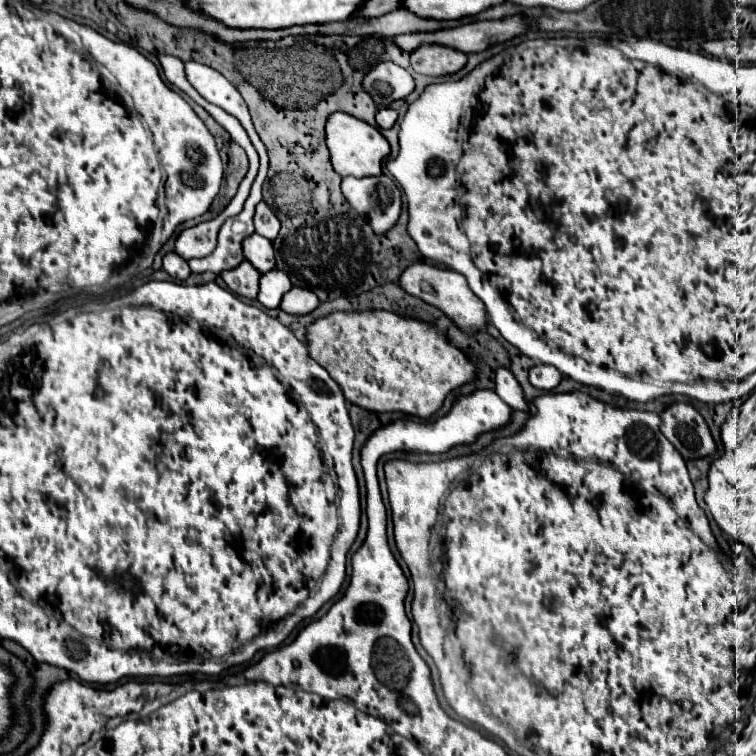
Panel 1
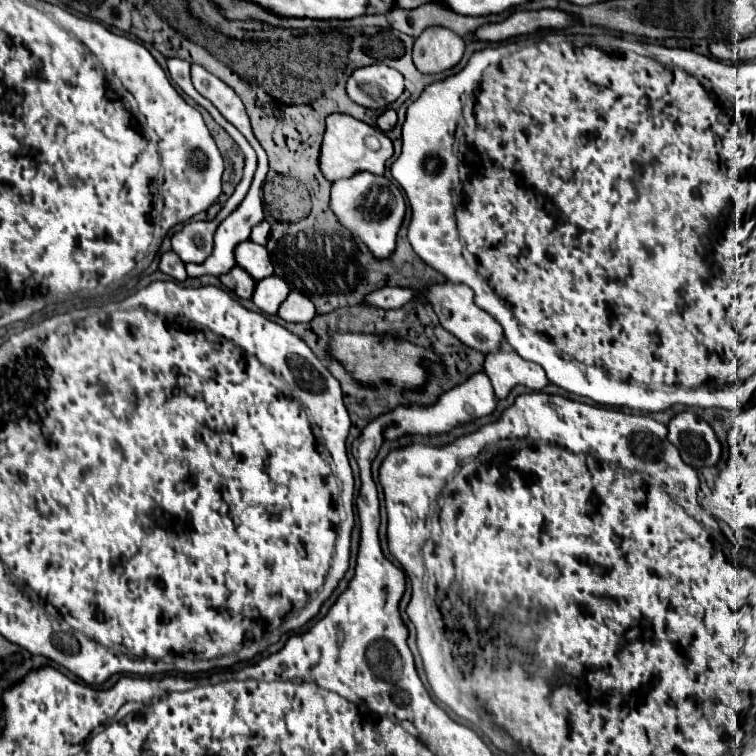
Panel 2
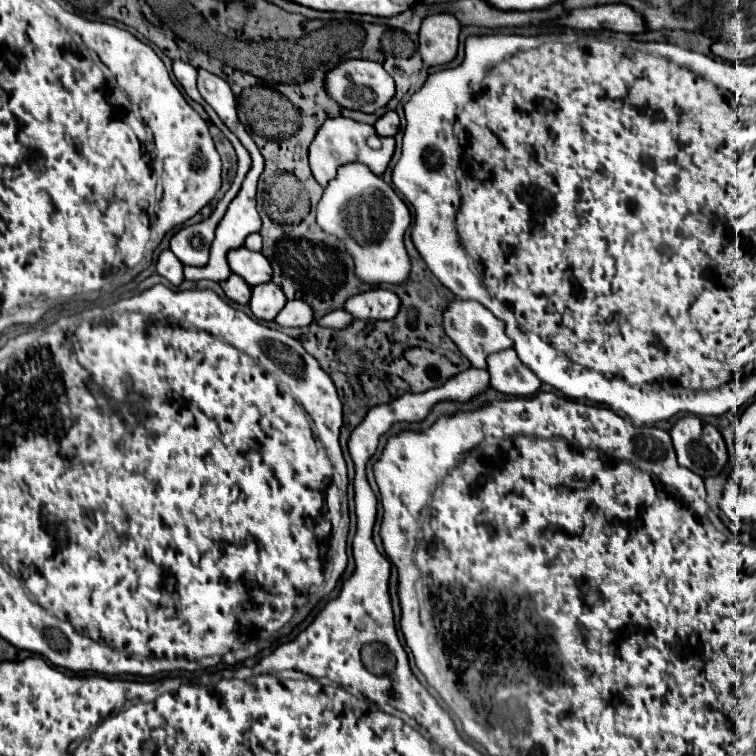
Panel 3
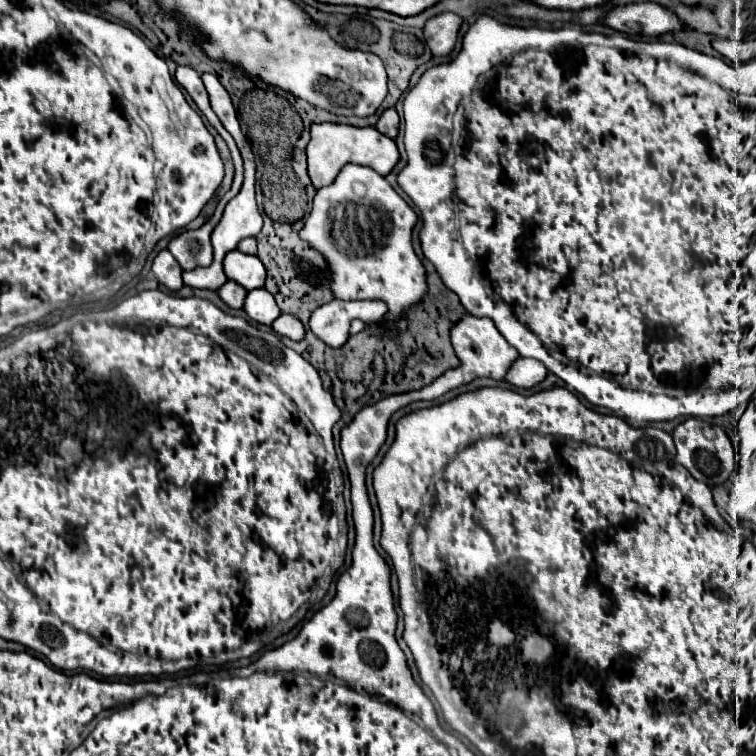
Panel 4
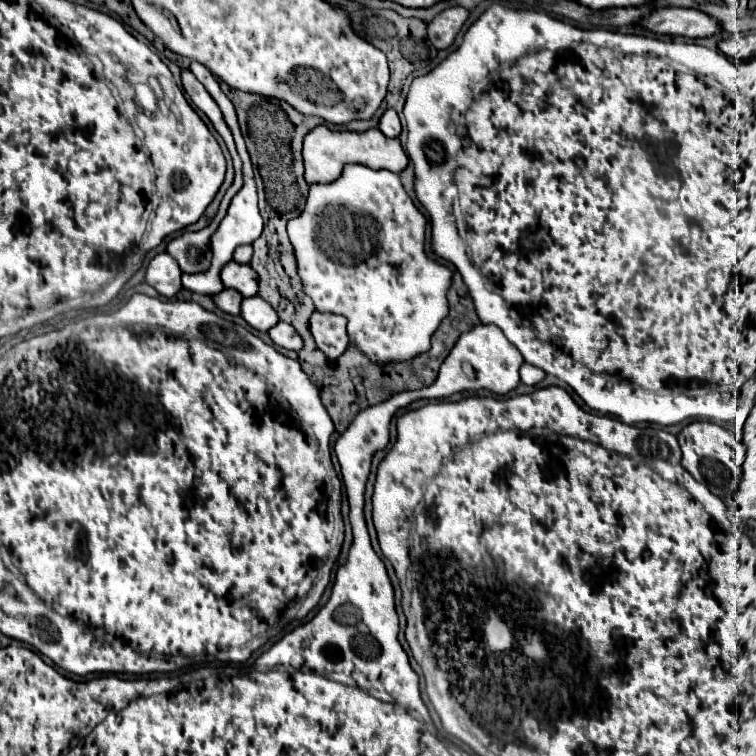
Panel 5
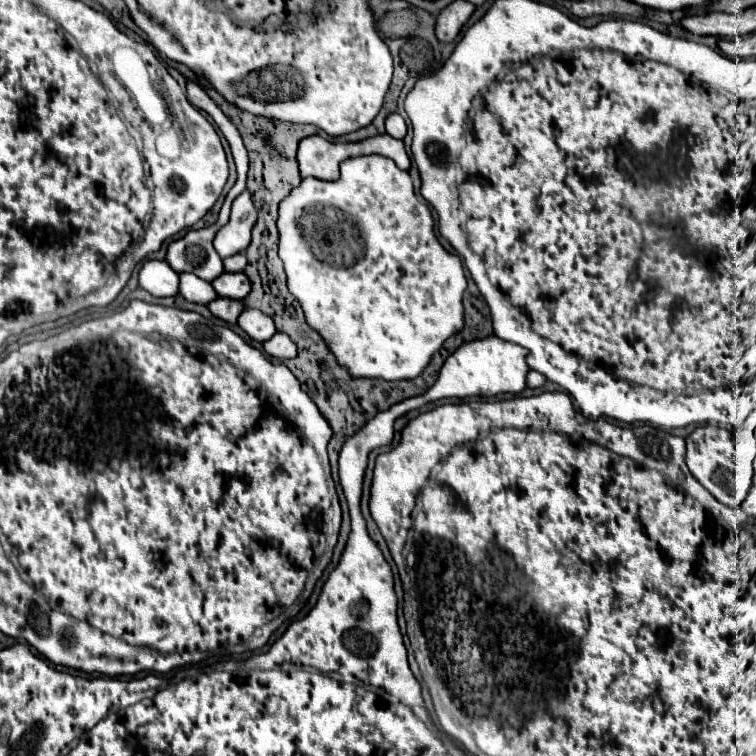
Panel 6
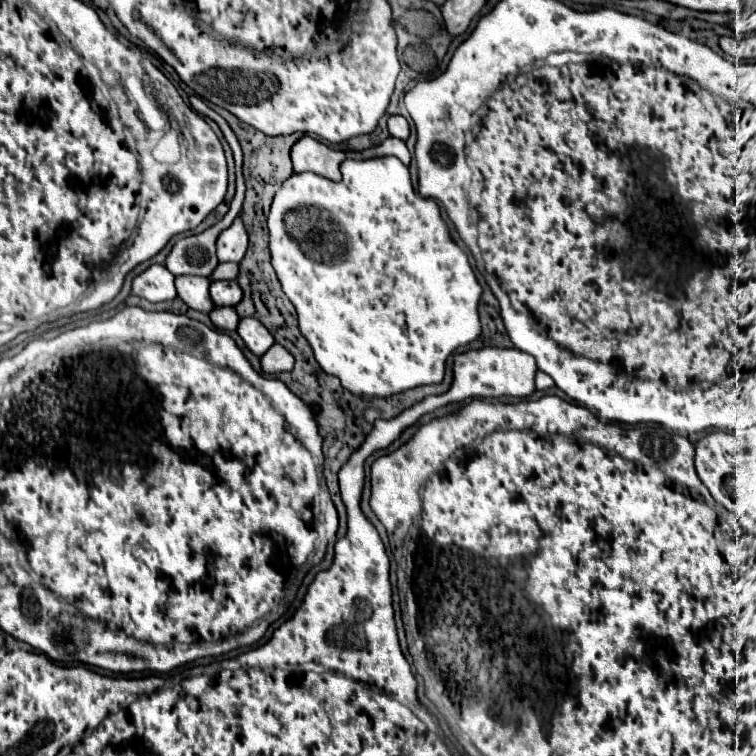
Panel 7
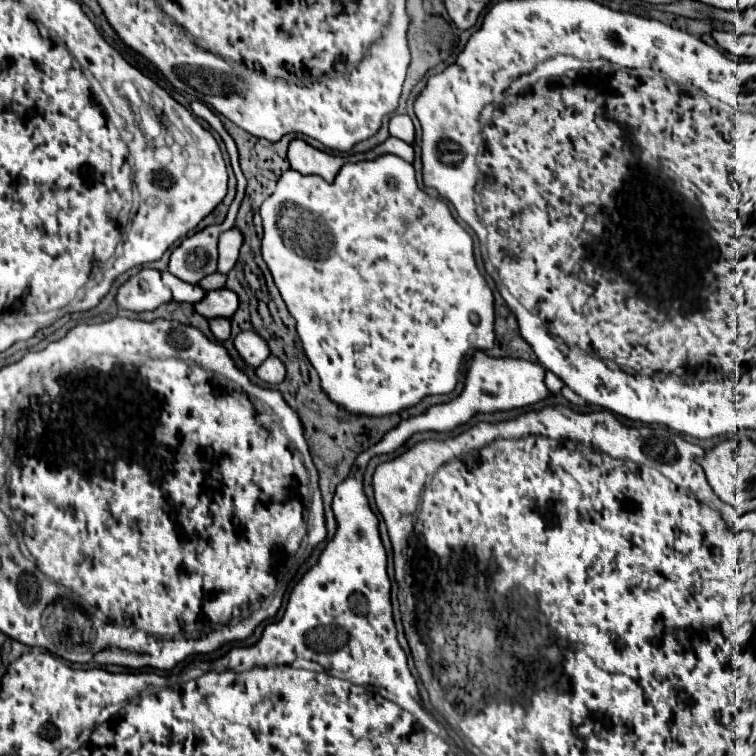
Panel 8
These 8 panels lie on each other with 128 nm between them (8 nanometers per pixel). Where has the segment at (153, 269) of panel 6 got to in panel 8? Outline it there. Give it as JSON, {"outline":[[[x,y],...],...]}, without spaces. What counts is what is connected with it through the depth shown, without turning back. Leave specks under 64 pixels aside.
{"outline":[[[144,268],[118,288],[116,304],[124,310],[146,312],[172,300],[172,292],[162,284],[158,270]]]}

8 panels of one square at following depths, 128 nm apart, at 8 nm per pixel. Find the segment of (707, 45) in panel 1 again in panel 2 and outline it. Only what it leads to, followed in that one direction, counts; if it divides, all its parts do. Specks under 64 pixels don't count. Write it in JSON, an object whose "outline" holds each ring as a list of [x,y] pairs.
{"outline":[[[724,42],[710,44],[710,52],[714,58],[720,58],[720,60],[738,60],[738,54],[732,52]]]}

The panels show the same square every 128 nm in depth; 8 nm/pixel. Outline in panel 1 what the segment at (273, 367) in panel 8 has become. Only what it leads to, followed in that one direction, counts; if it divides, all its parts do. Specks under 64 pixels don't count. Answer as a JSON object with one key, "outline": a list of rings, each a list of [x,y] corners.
{"outline":[[[294,286],[292,290],[288,290],[282,298],[280,308],[288,314],[308,314],[312,312],[316,306],[320,304],[318,296],[314,292],[310,292],[308,288],[298,288]]]}

